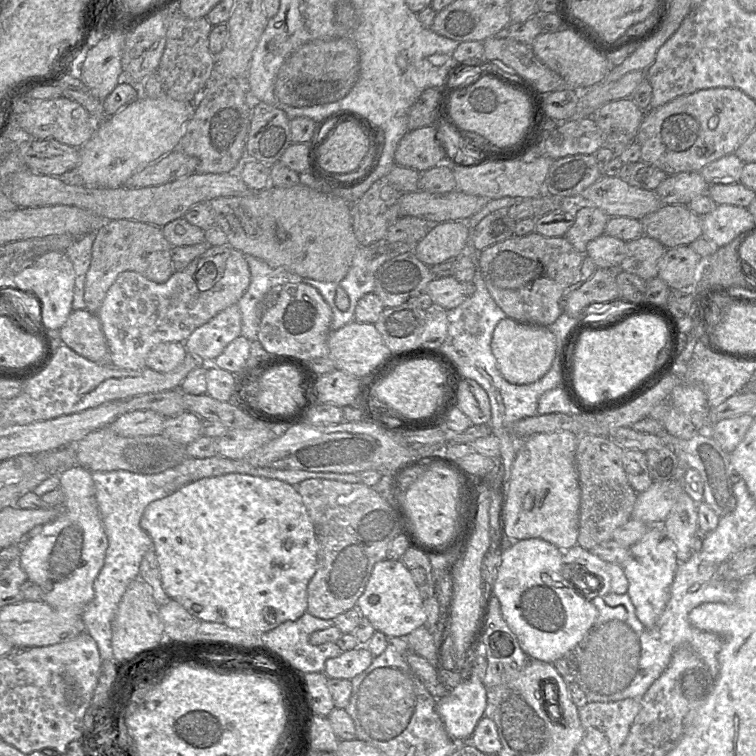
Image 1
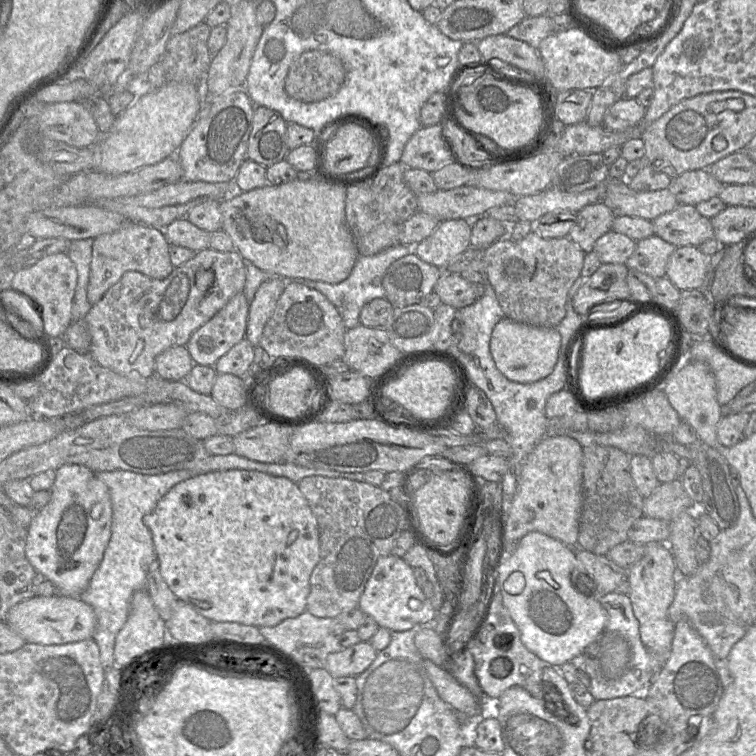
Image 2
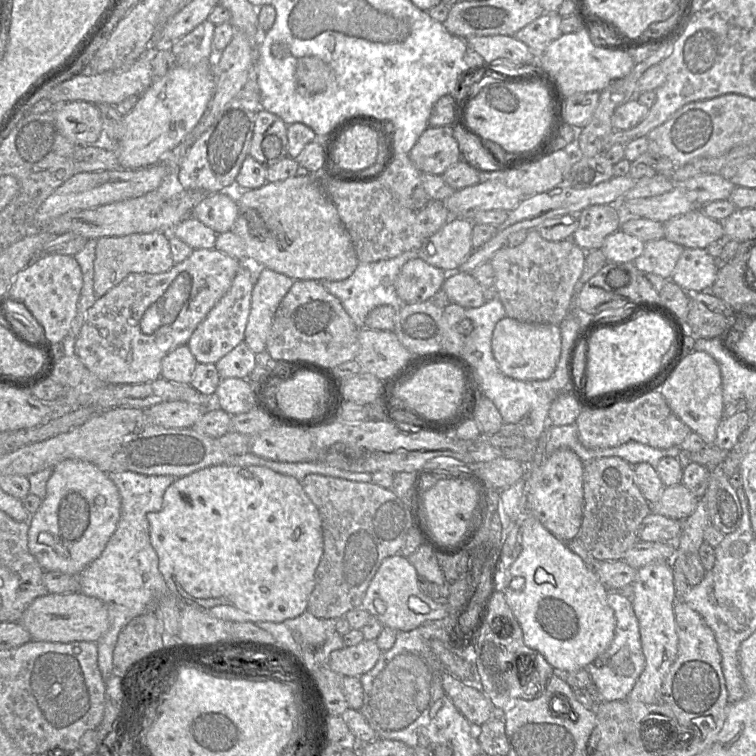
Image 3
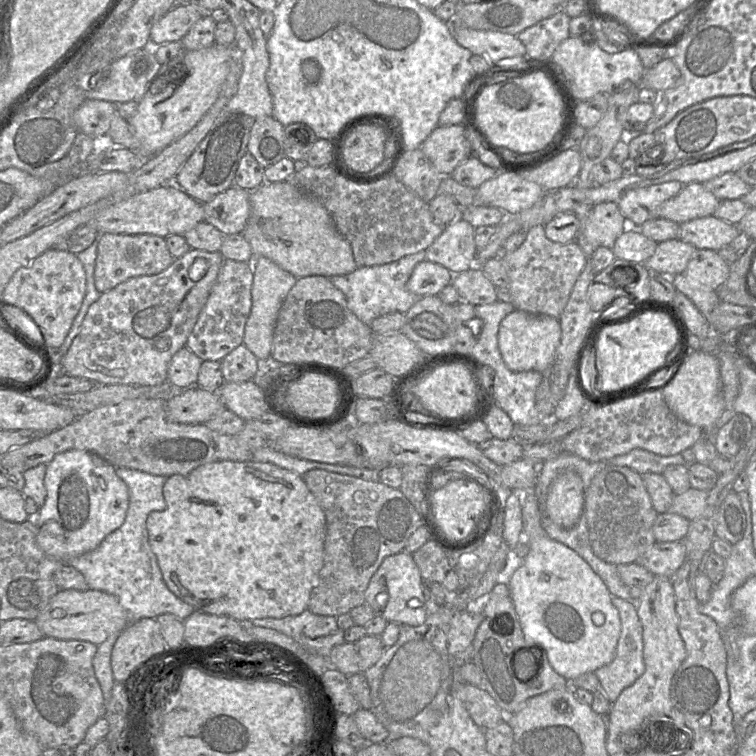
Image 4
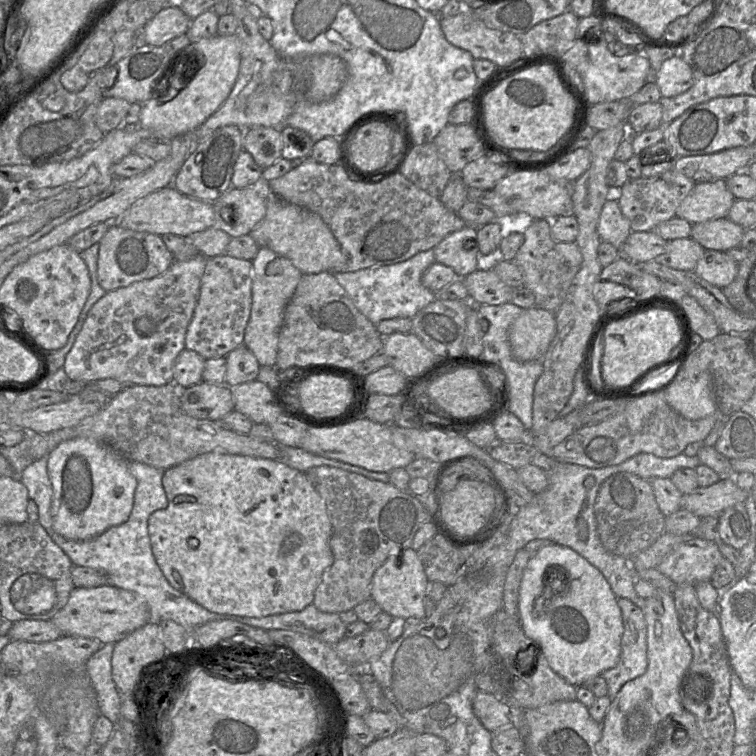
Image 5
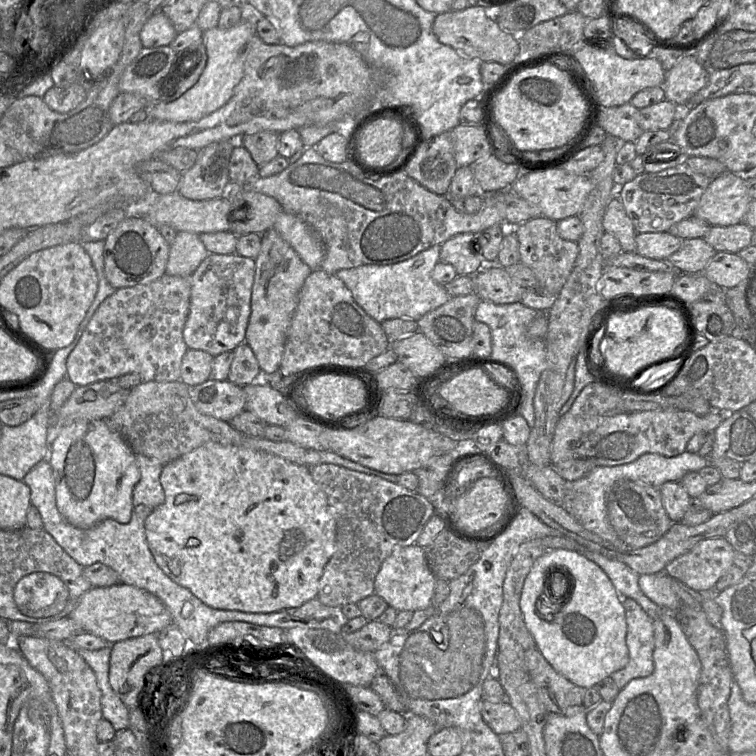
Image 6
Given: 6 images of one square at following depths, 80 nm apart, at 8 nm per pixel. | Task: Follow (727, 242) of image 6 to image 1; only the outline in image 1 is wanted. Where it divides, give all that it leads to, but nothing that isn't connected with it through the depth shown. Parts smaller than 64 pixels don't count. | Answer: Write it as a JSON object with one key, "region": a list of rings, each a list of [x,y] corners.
{"region":[[[662,205],[657,211],[640,220],[643,234],[659,241],[666,249],[689,246],[703,236],[702,218],[693,213],[686,205]]]}

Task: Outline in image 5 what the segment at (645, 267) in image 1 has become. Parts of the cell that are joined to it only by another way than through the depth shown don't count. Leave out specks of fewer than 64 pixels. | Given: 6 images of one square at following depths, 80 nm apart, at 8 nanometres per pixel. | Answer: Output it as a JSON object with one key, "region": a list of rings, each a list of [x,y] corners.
{"region":[[[681,238],[668,241],[663,254],[653,261],[672,269],[694,271],[705,249],[692,238]]]}

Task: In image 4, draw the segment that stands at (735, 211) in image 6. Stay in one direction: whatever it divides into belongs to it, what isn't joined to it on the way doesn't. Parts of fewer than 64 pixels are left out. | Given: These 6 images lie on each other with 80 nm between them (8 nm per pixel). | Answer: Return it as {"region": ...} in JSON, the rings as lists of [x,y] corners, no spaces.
{"region":[[[702,183],[684,185],[673,198],[657,207],[657,218],[682,224],[697,218],[712,216],[719,206],[718,200]]]}

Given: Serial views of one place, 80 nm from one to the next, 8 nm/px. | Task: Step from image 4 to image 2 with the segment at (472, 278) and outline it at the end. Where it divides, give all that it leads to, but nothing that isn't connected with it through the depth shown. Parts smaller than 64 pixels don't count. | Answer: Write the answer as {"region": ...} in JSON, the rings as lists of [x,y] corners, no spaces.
{"region":[[[443,273],[433,292],[440,297],[443,304],[455,309],[472,305],[477,300],[472,283],[457,273]]]}

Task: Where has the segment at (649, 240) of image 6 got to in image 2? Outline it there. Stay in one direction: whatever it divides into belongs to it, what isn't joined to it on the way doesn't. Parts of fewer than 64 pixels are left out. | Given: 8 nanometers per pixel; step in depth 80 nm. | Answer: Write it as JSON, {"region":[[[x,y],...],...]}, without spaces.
{"region":[[[611,230],[596,241],[593,252],[602,264],[625,264],[635,247],[636,241]]]}

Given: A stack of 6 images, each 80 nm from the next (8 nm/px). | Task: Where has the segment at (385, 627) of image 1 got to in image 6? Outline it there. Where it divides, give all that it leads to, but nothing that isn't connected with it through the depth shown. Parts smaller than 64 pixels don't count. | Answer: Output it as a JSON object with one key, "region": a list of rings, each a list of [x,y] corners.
{"region":[[[415,544],[395,548],[383,561],[374,583],[374,593],[397,611],[422,610],[432,604],[437,578],[430,570],[424,548]]]}

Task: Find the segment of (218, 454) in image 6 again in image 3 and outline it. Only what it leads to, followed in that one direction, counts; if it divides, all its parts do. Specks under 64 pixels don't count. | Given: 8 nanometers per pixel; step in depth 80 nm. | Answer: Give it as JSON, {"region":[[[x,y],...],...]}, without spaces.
{"region":[[[214,465],[203,468],[196,472],[193,472],[187,476],[177,478],[165,491],[163,496],[163,506],[162,509],[158,512],[150,512],[147,514],[147,520],[149,523],[149,531],[150,531],[150,542],[158,556],[158,568],[160,573],[162,574],[168,590],[178,599],[178,601],[182,605],[190,605],[199,611],[208,614],[210,616],[225,620],[225,621],[234,621],[234,622],[275,622],[280,623],[287,619],[293,619],[297,616],[300,616],[302,613],[307,611],[308,608],[308,600],[310,594],[312,593],[315,587],[315,572],[319,565],[319,562],[323,555],[323,531],[322,531],[322,520],[319,513],[318,508],[311,501],[309,496],[304,491],[302,484],[296,478],[284,474],[277,473],[267,467],[264,466],[236,466],[236,465]]]}

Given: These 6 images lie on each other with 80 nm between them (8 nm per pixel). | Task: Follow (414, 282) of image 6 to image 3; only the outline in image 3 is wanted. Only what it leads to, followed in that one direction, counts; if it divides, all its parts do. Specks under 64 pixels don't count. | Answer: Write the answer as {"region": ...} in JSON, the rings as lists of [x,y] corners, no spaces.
{"region":[[[407,251],[401,255],[371,263],[358,263],[354,273],[345,280],[341,281],[328,281],[328,280],[315,280],[319,281],[322,286],[332,295],[339,299],[343,308],[353,320],[358,328],[365,327],[365,319],[368,313],[374,308],[381,305],[389,305],[399,308],[402,305],[396,289],[395,281],[403,265],[418,257],[418,251]]]}

